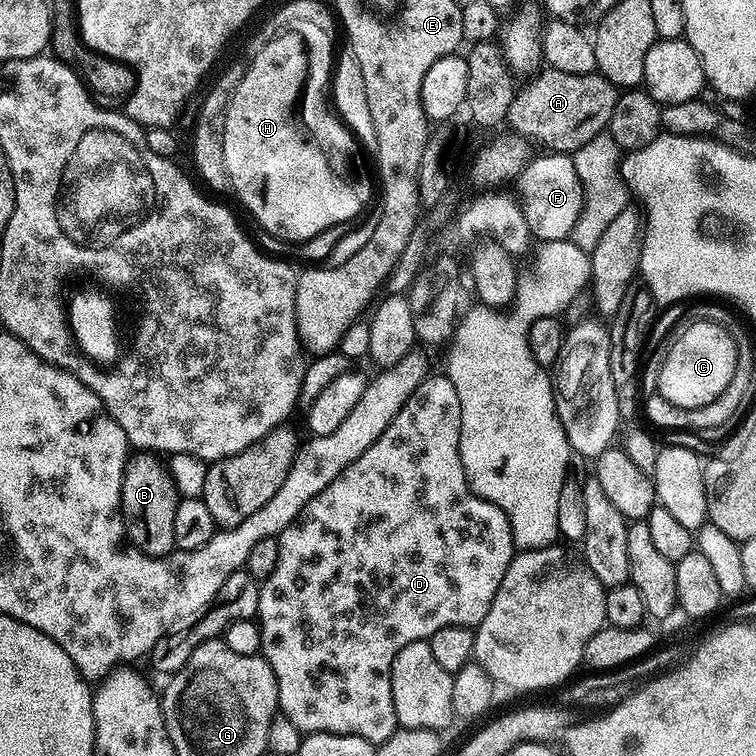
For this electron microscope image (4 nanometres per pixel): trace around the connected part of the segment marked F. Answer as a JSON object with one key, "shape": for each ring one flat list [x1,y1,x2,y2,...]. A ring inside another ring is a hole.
{"shape":[[563,152,540,154,537,160,529,159,520,173,520,186,525,198,522,207,530,231,537,241,567,240,584,208,584,188,571,155]]}

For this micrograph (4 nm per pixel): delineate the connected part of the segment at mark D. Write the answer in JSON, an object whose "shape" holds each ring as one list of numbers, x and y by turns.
{"shape":[[429,374,410,394,408,401,394,414,390,426,322,494,318,494,302,510,302,514,278,538,278,566,274,566,274,574,263,580,260,586,260,601,256,616,260,620,260,648,264,660,274,670,274,678,278,686,279,711,298,726,305,734,329,732,339,736,357,736,366,738,371,744,379,746,386,738,393,736,397,730,394,714,394,694,390,694,390,670,394,666,394,658,402,646,410,646,410,642,427,640,434,630,442,630,442,626,466,626,475,629,476,625,486,618,486,610,490,610,490,602,494,602,494,594,498,594,498,586,502,586,502,578,506,578,506,570,514,555,512,531,506,514,489,500,483,500,472,492,468,484,466,470,462,470,462,454,460,453,460,427,462,426,462,406,458,402,458,390,454,390,454,382,446,374]]}

